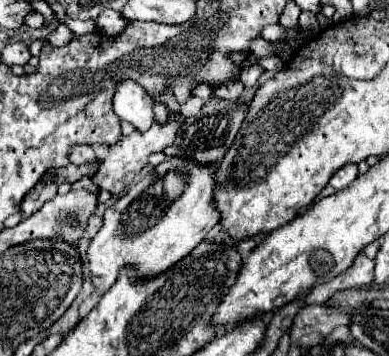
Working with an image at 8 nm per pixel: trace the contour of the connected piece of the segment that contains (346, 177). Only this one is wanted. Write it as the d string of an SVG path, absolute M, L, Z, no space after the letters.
M346 164L346 166L342 166L342 168L332 176L330 184L332 184L336 190L342 190L342 188L346 188L348 184L352 184L352 182L356 180L356 176L358 176L358 166L356 166L356 164Z

